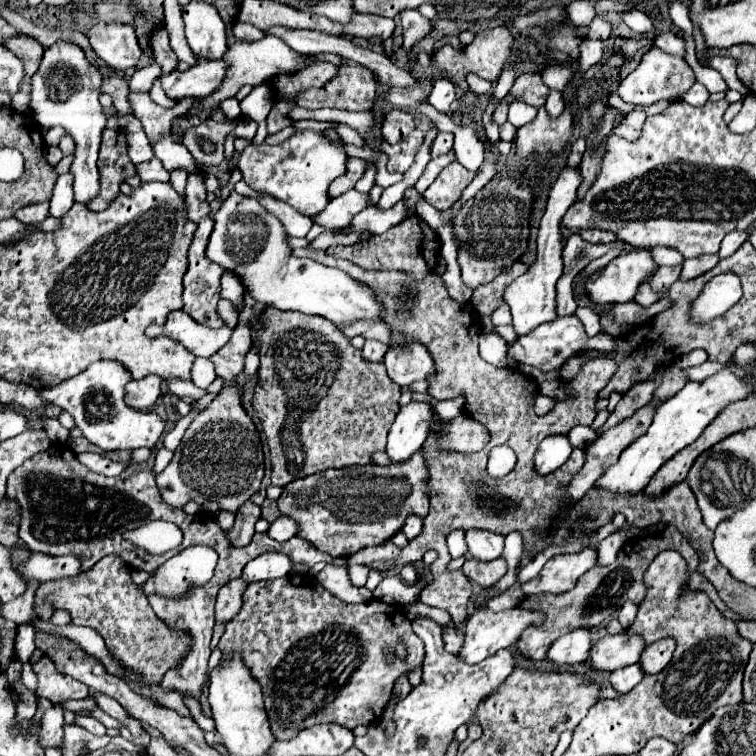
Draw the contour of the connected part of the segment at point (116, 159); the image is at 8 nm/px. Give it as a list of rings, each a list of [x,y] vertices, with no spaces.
[[[104,130],[100,144],[100,158],[97,166],[100,172],[99,194],[89,201],[91,211],[103,211],[118,196],[120,182],[136,174],[134,164],[128,158],[126,136],[122,130]]]

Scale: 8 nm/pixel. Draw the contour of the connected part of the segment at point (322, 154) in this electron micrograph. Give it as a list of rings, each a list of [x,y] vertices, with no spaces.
[[[298,130],[280,146],[248,144],[238,156],[238,170],[244,182],[258,192],[266,192],[282,202],[294,206],[300,214],[312,218],[320,214],[330,202],[328,186],[338,176],[346,174],[348,154],[342,142],[332,142],[326,134],[312,130]]]

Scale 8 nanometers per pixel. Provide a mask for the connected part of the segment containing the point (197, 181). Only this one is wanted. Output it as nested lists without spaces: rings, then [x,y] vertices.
[[[202,170],[192,172],[186,184],[186,204],[188,204],[188,216],[192,222],[198,222],[200,218],[210,214],[210,206],[206,202],[206,186],[200,174]]]

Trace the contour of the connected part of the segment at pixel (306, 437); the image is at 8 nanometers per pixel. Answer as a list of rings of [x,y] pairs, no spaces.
[[[266,308],[262,318],[264,324],[252,324],[252,338],[260,340],[260,380],[254,394],[254,410],[268,436],[272,484],[286,486],[326,468],[370,464],[370,456],[386,448],[386,436],[400,400],[400,386],[388,378],[384,364],[366,362],[360,350],[352,348],[350,340],[326,318],[280,312],[276,308]]]

